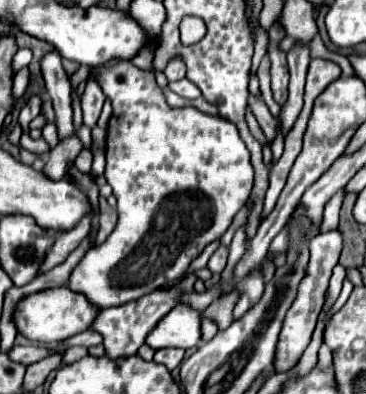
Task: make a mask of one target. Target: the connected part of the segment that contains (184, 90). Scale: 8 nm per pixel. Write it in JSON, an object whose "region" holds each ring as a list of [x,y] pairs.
{"region":[[[180,79],[178,83],[170,83],[168,87],[174,93],[178,93],[180,97],[184,97],[184,99],[196,99],[196,97],[200,97],[200,89],[192,81],[188,81],[188,79]]]}

